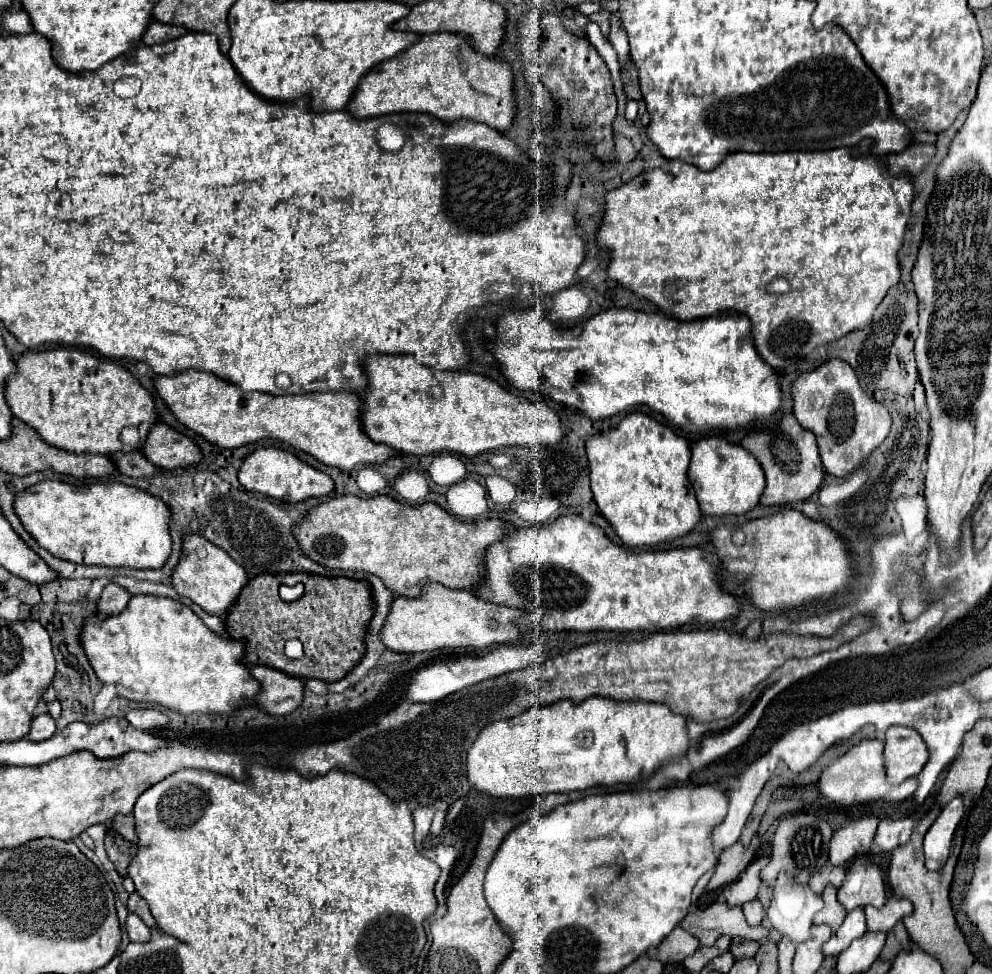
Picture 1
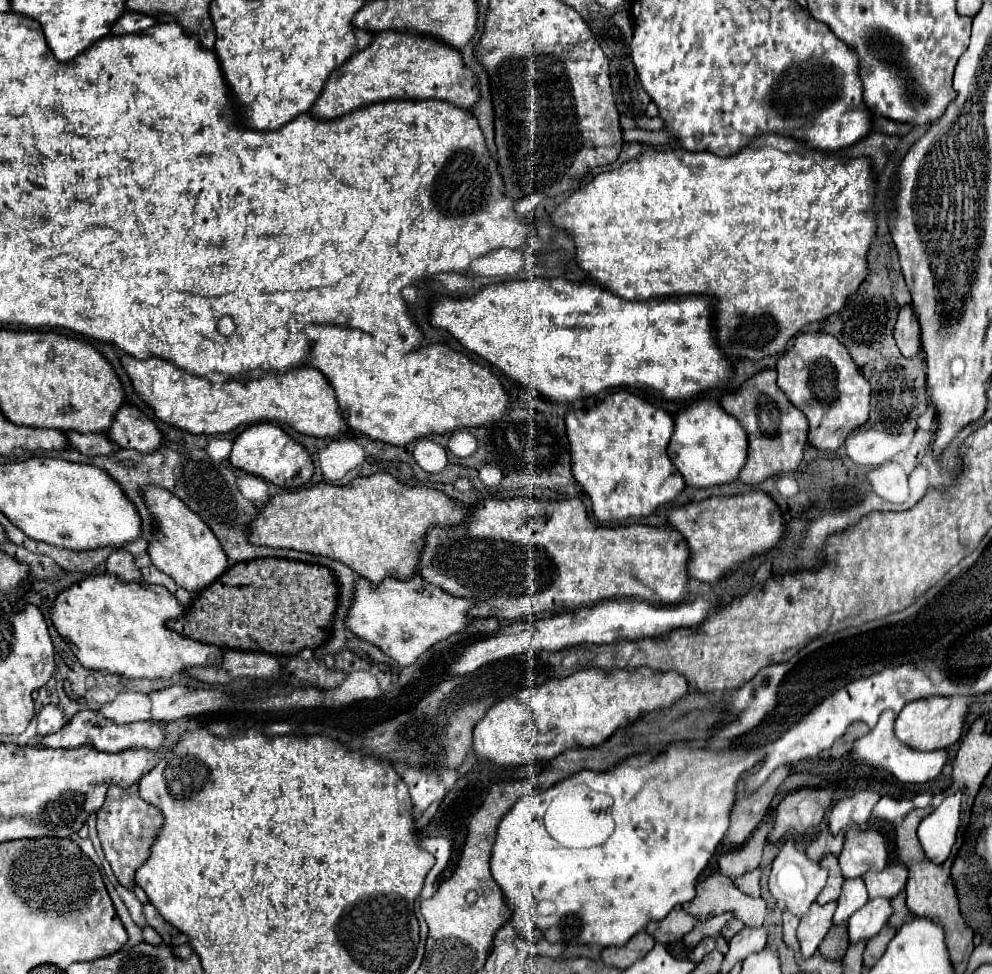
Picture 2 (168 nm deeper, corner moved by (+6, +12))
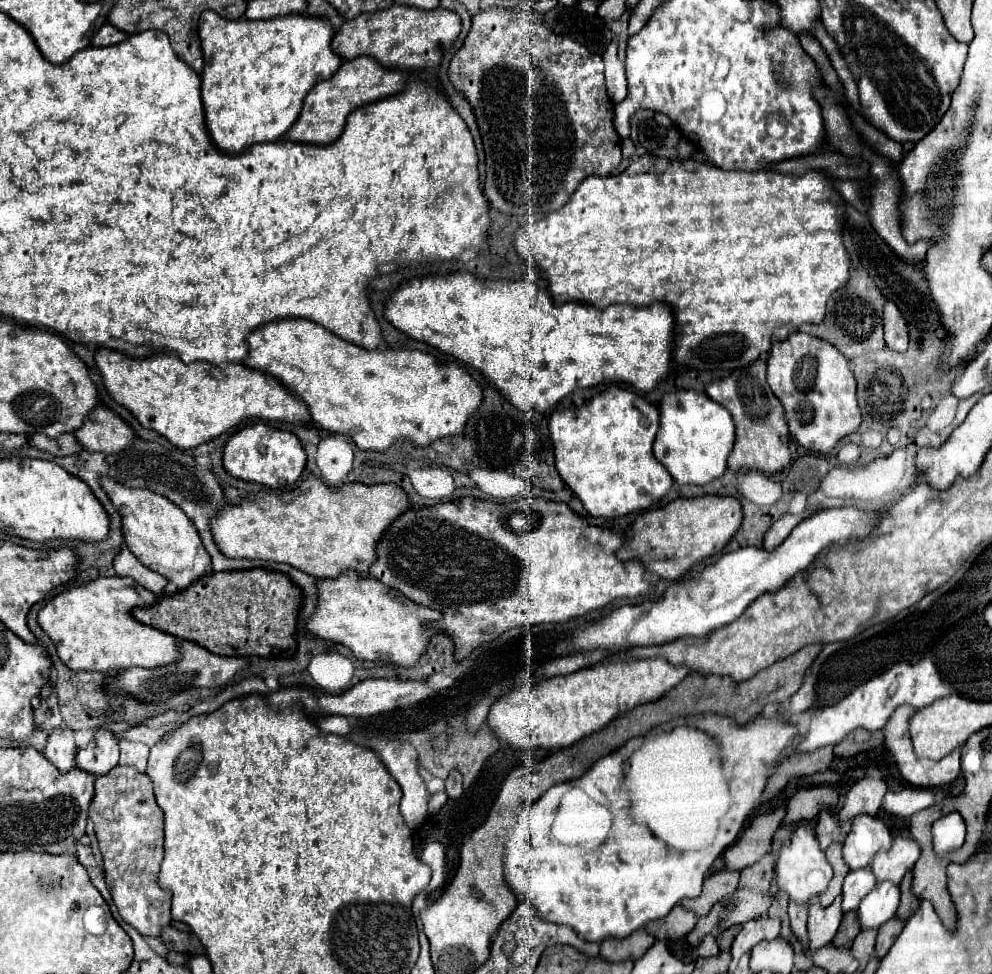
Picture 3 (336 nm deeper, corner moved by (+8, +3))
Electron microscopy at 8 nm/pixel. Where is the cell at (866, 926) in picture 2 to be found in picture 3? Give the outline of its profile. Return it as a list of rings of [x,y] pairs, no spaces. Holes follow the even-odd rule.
[[[876,883],[872,893],[862,899],[858,907],[858,923],[866,929],[880,929],[888,919],[896,915],[900,903],[900,889],[894,883]]]

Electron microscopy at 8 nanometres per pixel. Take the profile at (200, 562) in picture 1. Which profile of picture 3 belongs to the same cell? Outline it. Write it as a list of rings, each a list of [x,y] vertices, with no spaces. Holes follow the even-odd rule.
[[[102,479],[104,491],[108,491],[108,497],[118,507],[122,515],[122,527],[124,527],[124,539],[128,549],[152,571],[164,575],[170,585],[174,585],[178,591],[184,591],[190,587],[196,579],[204,577],[206,573],[212,573],[212,559],[208,551],[202,545],[202,539],[194,527],[194,523],[176,507],[172,501],[164,499],[162,495],[156,495],[154,491],[144,489],[130,489],[114,479]]]

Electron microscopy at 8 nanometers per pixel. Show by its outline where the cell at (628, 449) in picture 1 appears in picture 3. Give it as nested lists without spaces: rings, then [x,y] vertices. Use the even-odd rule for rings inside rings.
[[[608,387],[582,407],[552,413],[550,435],[554,441],[556,469],[576,497],[584,501],[584,509],[592,517],[618,519],[646,511],[650,503],[670,491],[672,475],[668,475],[668,469],[652,453],[658,427],[660,411],[622,387]]]

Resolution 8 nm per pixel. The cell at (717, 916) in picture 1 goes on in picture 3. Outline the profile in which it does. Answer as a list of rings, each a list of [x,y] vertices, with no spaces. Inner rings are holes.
[[[722,869],[720,873],[710,875],[704,885],[702,885],[702,893],[696,899],[684,899],[682,907],[686,911],[696,913],[698,917],[704,917],[710,913],[710,909],[724,897],[724,895],[732,895],[736,891],[738,885],[738,871],[726,871]]]

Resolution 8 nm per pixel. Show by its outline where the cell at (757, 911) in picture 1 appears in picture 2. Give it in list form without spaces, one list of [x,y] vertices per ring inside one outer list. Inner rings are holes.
[[[756,868],[748,874],[742,874],[740,878],[734,880],[734,884],[738,890],[742,890],[748,896],[760,896],[760,868]]]

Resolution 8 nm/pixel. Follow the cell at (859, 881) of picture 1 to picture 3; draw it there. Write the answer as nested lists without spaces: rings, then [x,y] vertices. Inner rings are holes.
[[[860,815],[852,821],[852,829],[844,841],[844,861],[850,871],[864,869],[880,849],[890,849],[890,845],[888,827],[876,817]]]

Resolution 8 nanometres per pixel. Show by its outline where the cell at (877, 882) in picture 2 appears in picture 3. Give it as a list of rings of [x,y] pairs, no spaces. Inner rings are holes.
[[[896,837],[892,847],[888,851],[880,851],[880,855],[876,855],[870,865],[876,881],[892,881],[898,885],[902,877],[916,865],[920,857],[918,849],[920,847],[916,847],[912,839]]]

